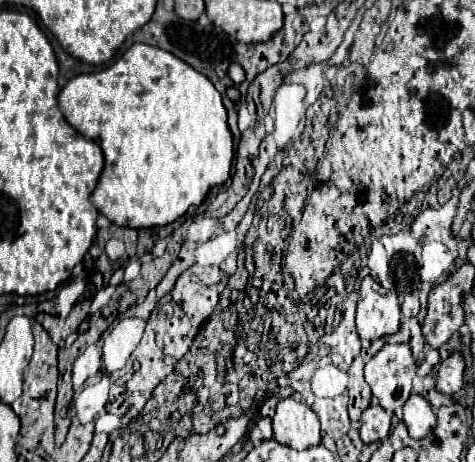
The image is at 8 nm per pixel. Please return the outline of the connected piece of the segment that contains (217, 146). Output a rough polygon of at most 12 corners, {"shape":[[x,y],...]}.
{"shape":[[137,42],[71,78],[65,120],[103,148],[91,202],[171,224],[229,178],[221,94]]}

